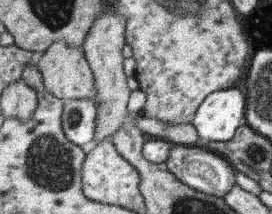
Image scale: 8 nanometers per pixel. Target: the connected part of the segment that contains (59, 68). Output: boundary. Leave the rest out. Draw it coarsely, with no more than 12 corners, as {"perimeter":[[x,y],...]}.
{"perimeter":[[57,41],[39,55],[46,91],[97,101],[82,47]]}

